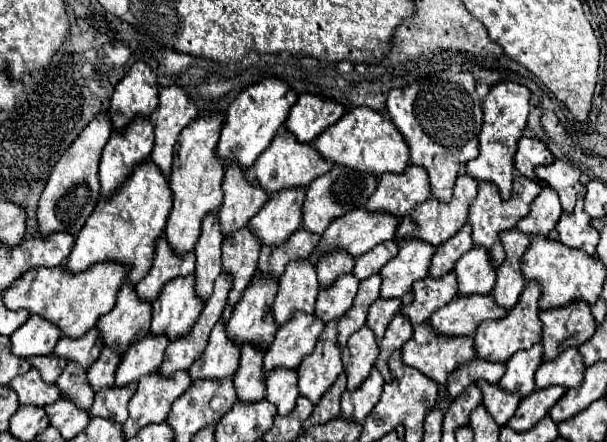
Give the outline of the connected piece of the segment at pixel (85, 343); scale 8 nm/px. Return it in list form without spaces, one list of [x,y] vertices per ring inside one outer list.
[[[94,328],[80,336],[78,340],[70,340],[70,336],[62,336],[54,348],[54,354],[66,360],[76,360],[84,368],[90,368],[92,362],[100,356],[102,344],[98,344],[98,332]]]

